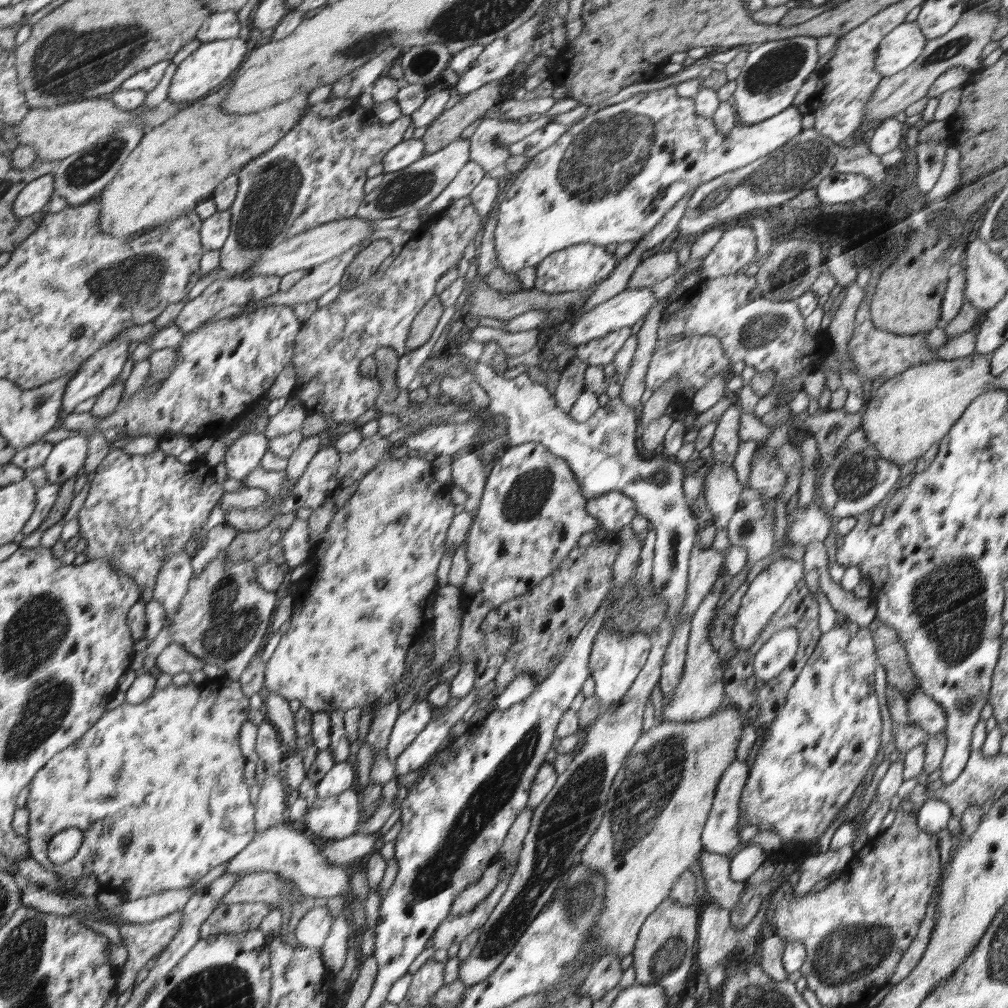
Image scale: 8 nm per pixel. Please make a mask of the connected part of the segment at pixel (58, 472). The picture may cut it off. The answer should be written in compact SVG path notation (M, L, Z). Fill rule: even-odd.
M85 434L68 437L56 443L44 466L48 472L48 482L63 486L78 474L82 474L88 460L88 450L90 442Z

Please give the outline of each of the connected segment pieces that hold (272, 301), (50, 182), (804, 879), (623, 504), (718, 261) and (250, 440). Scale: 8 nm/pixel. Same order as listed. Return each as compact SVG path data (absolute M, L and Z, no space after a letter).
M362 240L340 254L340 256L334 257L332 261L323 262L320 266L309 269L292 288L285 291L279 290L258 306L282 305L292 308L292 306L296 306L301 302L317 300L327 290L339 284L346 267L360 252L361 244Z
M50 173L34 180L20 193L15 202L15 213L26 218L42 212L50 202L56 190L56 174Z
M842 846L840 850L829 850L825 854L812 855L806 858L806 863L797 868L800 872L798 884L792 887L792 896L800 898L811 891L816 882L830 877L836 871L844 868L852 861L855 853L850 846Z
M611 491L588 500L588 511L601 521L606 531L622 530L637 515L635 502L619 491Z
M733 222L726 228L716 246L703 258L701 280L735 274L744 265L753 263L756 254L756 235L753 228Z
M260 432L243 434L234 441L224 456L227 478L242 481L254 471L268 450L268 441L269 438L265 433Z

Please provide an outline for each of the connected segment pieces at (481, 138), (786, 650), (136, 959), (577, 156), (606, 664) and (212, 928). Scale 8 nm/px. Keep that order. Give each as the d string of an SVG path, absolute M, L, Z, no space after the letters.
M546 114L541 115L537 120L529 120L523 124L517 120L502 120L497 115L494 118L484 117L469 139L472 143L469 154L485 172L494 170L496 166L506 162L512 144L544 128L550 120L552 119Z
M794 627L774 633L761 646L756 660L753 661L754 672L758 680L768 682L788 667L797 653L799 642L798 630Z
M183 908L170 913L168 917L157 921L143 923L120 923L117 928L120 938L128 950L128 960L122 967L121 976L117 982L118 994L136 987L134 980L137 972L149 959L156 958L168 943L177 935L183 925Z
M674 85L658 90L638 93L627 100L592 113L584 117L581 121L578 121L578 123L573 123L552 146L548 146L548 148L530 158L523 170L517 173L517 177L513 182L505 185L502 196L499 199L494 229L494 255L506 273L517 274L522 268L538 266L549 254L556 253L572 245L580 245L583 242L594 243L598 246L606 246L610 243L620 244L630 242L630 240L638 242L648 236L648 234L660 224L665 214L668 213L669 210L672 210L677 202L680 202L682 198L686 196L690 196L690 194L698 187L701 187L702 184L705 184L713 178L721 177L724 173L741 169L743 166L753 163L756 159L762 158L762 156L766 156L770 154L770 152L774 152L774 150L778 150L778 148L784 146L788 140L792 140L794 136L800 134L800 132L803 131L801 123L802 117L803 115L798 111L797 106L789 106L786 110L776 114L776 116L767 118L762 122L751 125L736 124L730 134L726 136L726 138L722 138L713 120L697 113L695 99L693 97L684 98L678 95L677 87Z
M608 624L601 627L592 648L589 667L595 680L595 695L602 707L617 704L626 697L649 658L651 641L652 638L644 633L621 635L618 631L613 631Z
M238 903L218 905L202 924L201 939L225 934L238 934L249 930L258 930L262 920L270 914L266 903Z

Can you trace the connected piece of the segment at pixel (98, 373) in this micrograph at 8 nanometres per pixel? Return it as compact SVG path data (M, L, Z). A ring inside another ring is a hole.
M114 339L89 358L67 387L65 416L72 415L78 404L91 397L100 397L104 390L117 382L126 363L130 344L126 339Z

